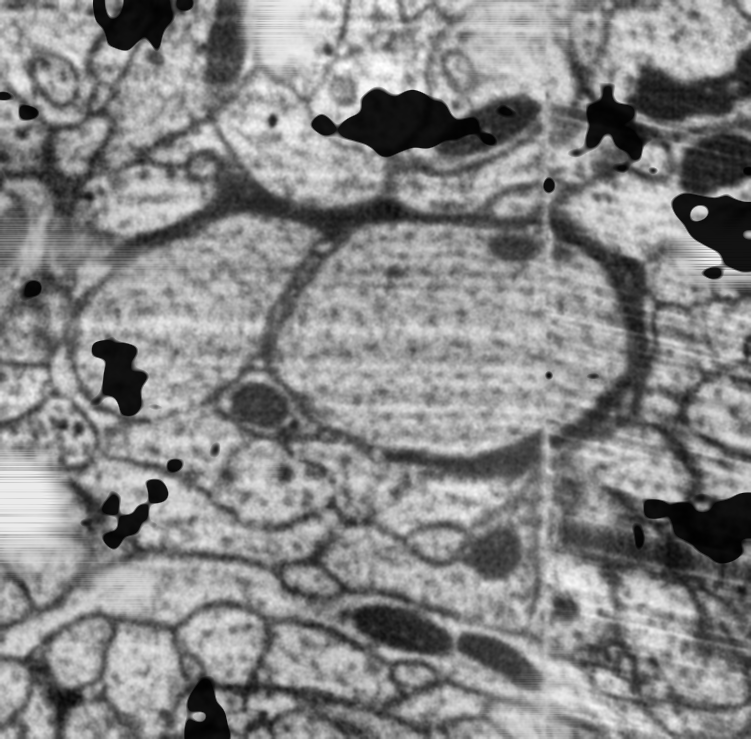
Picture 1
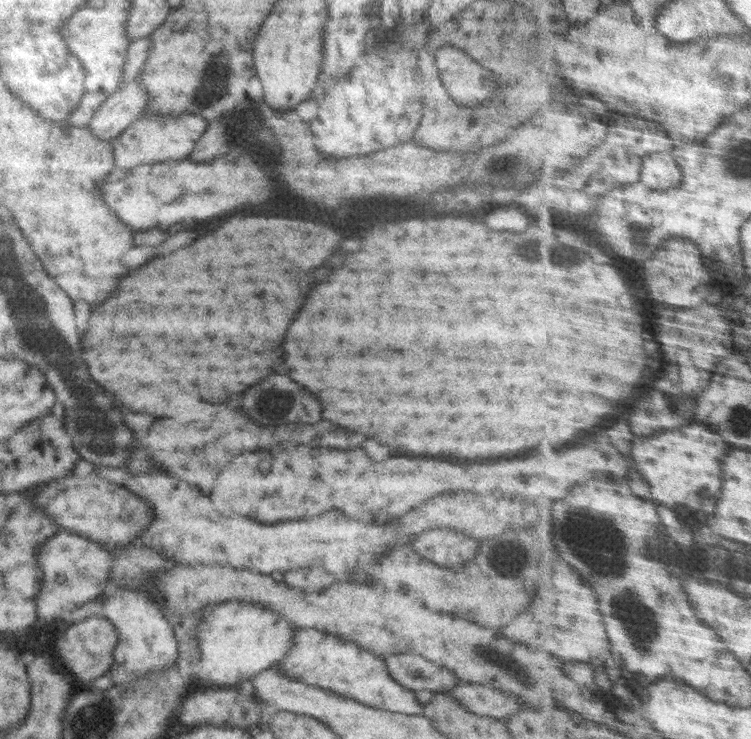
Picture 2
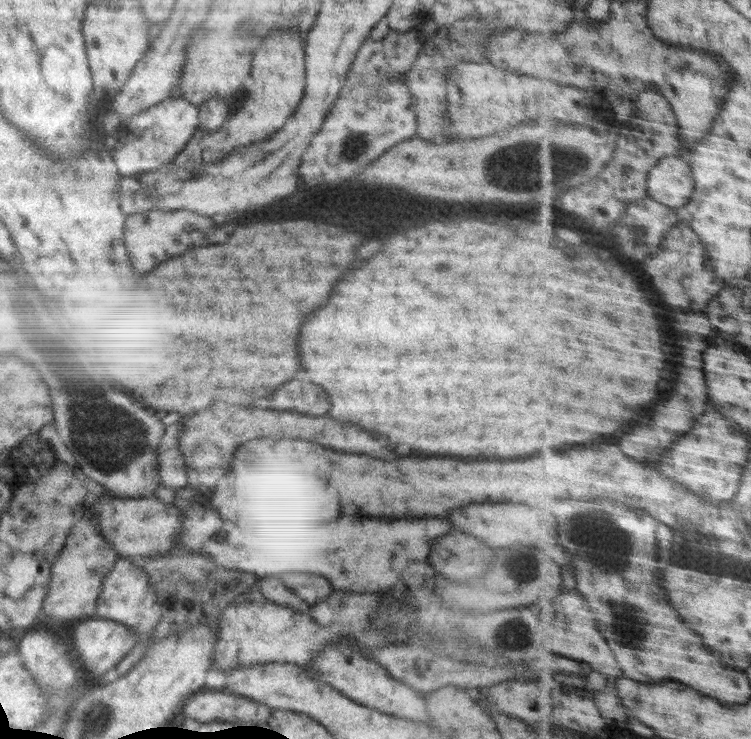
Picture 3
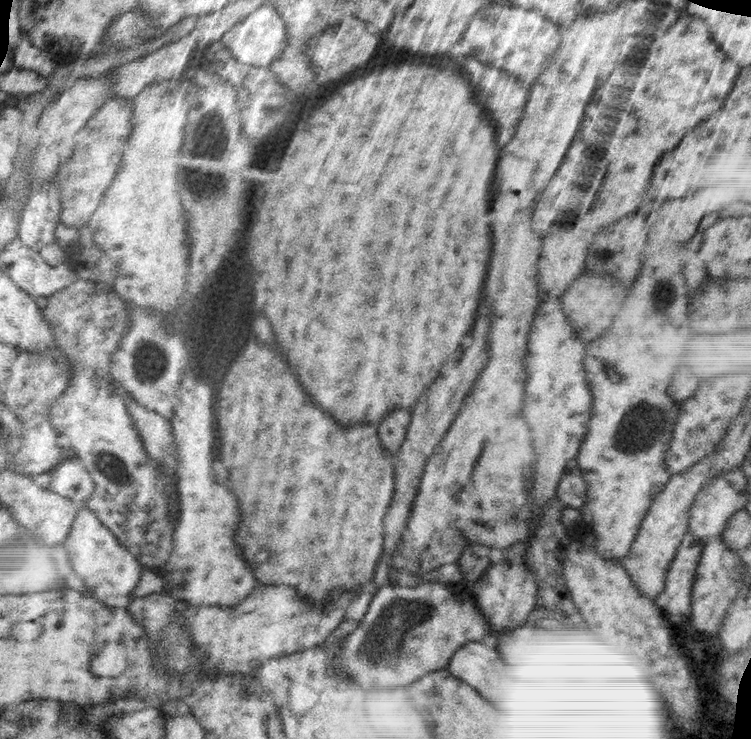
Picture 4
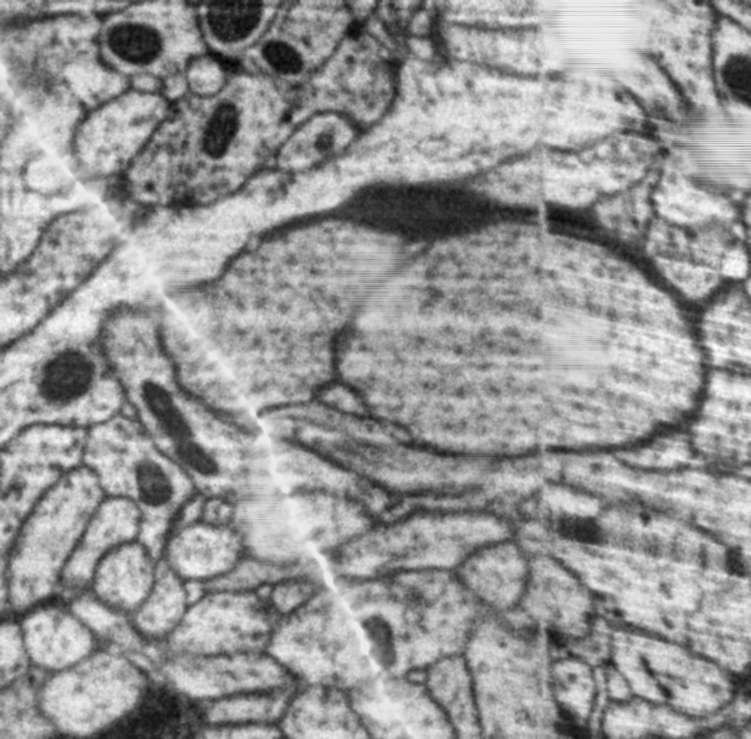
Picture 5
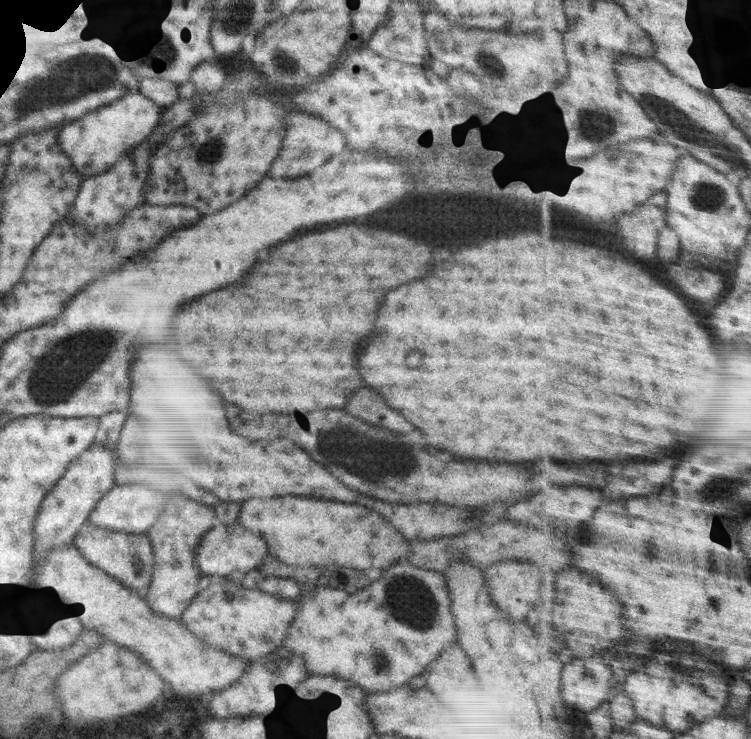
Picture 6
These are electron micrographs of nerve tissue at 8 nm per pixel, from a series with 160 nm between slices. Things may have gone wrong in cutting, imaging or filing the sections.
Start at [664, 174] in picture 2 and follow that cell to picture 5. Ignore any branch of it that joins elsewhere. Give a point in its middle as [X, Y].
[686, 197]

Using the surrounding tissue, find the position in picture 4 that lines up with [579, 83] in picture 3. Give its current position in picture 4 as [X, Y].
[132, 116]

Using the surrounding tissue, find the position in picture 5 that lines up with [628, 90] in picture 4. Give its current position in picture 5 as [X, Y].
[694, 560]

